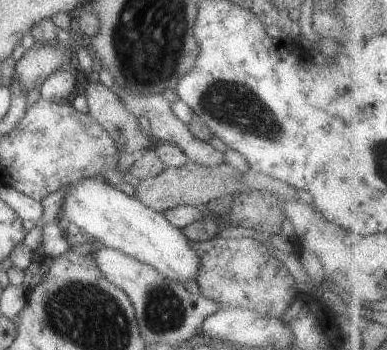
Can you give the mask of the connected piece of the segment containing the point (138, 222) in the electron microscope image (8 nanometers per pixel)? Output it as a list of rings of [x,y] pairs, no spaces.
[[[100,178],[80,179],[66,185],[58,217],[62,222],[72,222],[82,233],[97,240],[97,246],[118,249],[139,262],[150,265],[156,273],[181,285],[194,279],[198,273],[198,255],[192,251],[187,237],[179,228],[170,225],[161,212],[156,212],[121,192]]]

